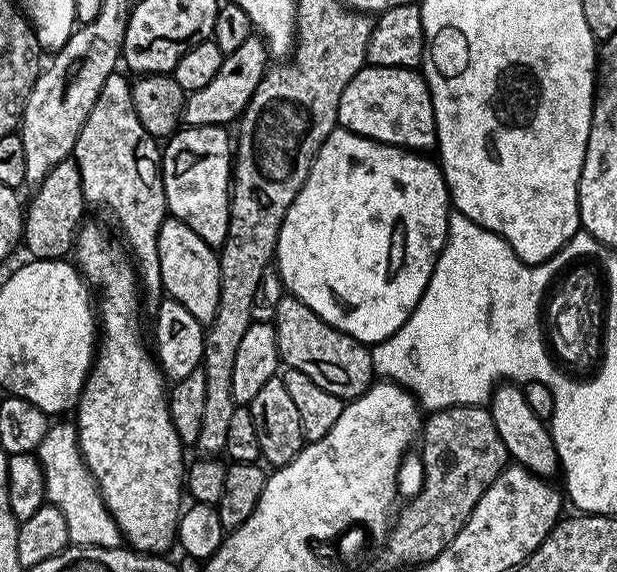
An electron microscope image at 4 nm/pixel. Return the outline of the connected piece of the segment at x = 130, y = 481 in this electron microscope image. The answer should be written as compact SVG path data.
M82 223L77 229L75 263L90 289L95 290L99 301L99 343L95 349L93 367L81 396L77 399L75 423L81 457L89 467L89 473L101 491L103 502L117 524L124 543L130 549L150 554L168 553L177 531L177 522L183 511L183 477L186 461L181 461L183 445L171 422L167 399L167 380L154 353L141 337L143 300L139 295L139 281L130 257L122 241L109 240L109 236L97 224Z

